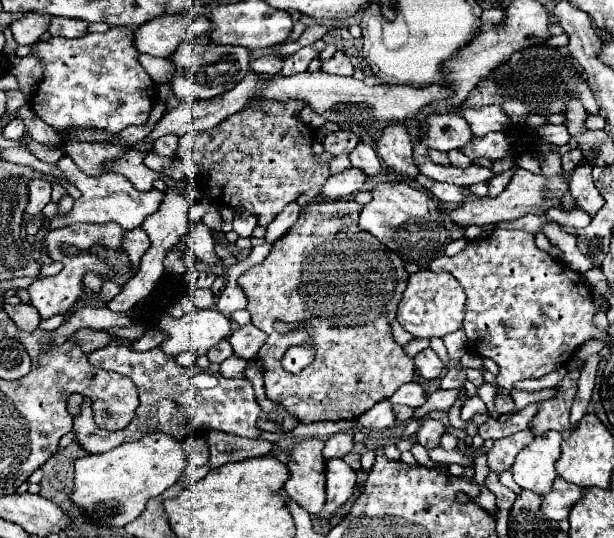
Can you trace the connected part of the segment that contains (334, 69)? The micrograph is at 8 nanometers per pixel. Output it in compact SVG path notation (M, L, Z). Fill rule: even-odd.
M336 52L326 64L324 64L324 68L322 70L326 70L328 74L352 74L354 72L354 66L352 66L352 62L348 60L348 56L344 56L342 52Z

